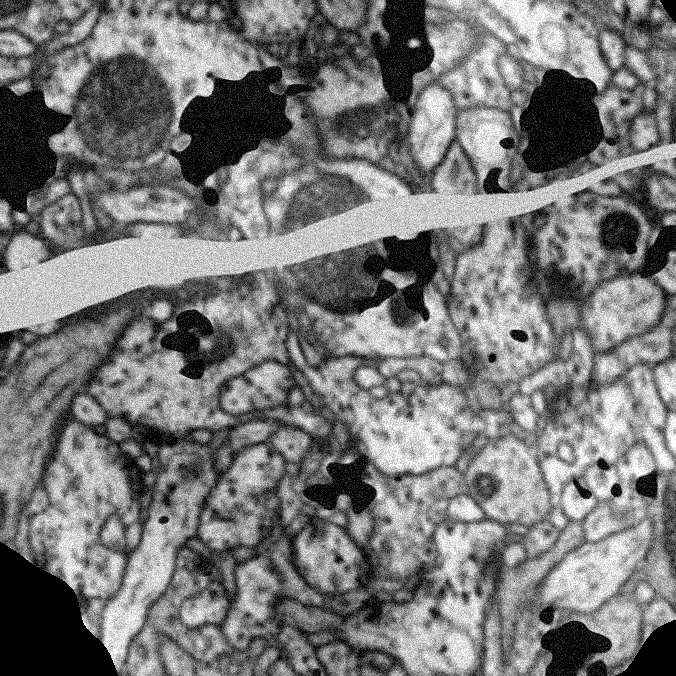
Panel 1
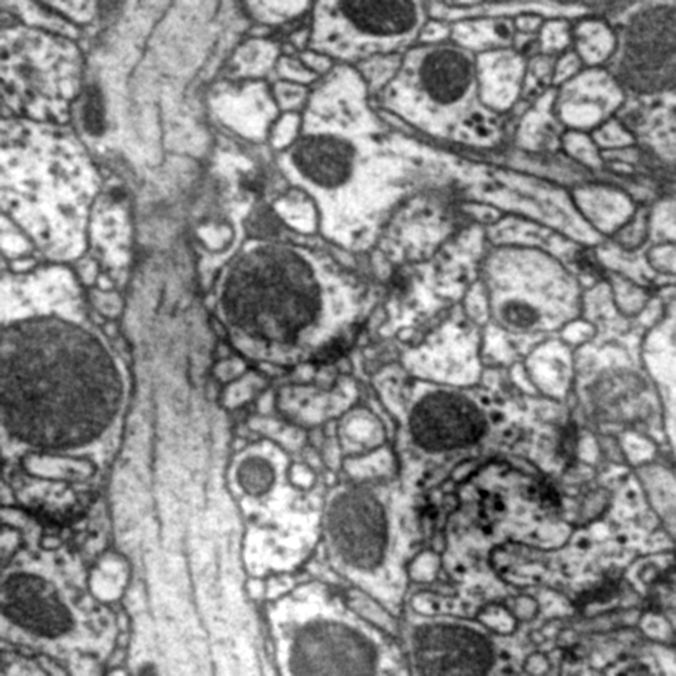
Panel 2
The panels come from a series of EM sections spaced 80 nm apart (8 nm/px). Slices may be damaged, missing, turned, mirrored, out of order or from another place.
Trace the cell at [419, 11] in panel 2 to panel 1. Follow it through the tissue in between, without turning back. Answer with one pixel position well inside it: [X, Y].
[610, 116]

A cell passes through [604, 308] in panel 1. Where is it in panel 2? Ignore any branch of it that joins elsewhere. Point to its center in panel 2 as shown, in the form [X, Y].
[499, 72]

